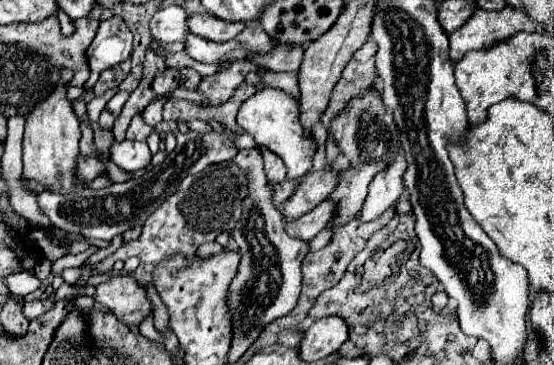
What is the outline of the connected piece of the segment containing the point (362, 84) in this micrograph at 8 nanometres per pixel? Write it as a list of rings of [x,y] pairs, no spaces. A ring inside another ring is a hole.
[[[367,40],[343,68],[343,74],[335,84],[329,104],[321,116],[321,122],[327,128],[327,132],[331,128],[331,120],[347,108],[351,98],[365,96],[367,92],[363,92],[363,88],[365,90],[375,88],[375,78],[377,78],[375,52],[377,52],[377,44],[373,40]]]

